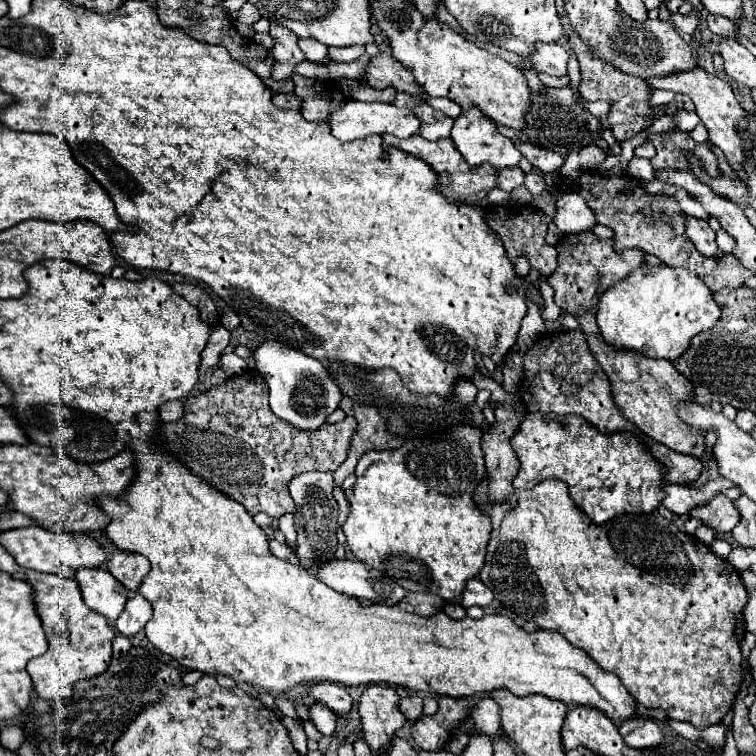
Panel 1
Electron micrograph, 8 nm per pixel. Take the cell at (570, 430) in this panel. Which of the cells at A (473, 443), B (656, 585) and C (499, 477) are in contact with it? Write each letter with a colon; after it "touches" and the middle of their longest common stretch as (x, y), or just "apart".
A: apart
B: touches (576, 504)
C: touches (516, 453)

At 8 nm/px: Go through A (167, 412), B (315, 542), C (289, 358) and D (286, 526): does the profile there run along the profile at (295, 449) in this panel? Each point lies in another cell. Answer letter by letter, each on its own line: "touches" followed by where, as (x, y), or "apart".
A: touches (177, 419)
B: touches (299, 475)
C: touches (276, 415)
D: touches (284, 513)

